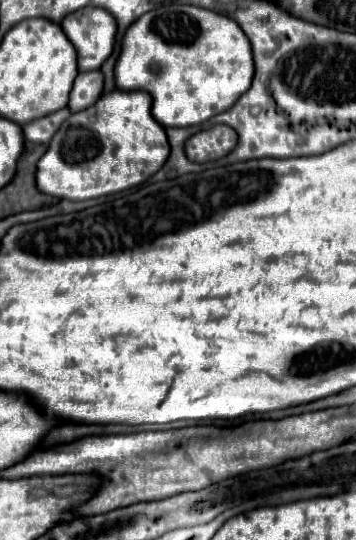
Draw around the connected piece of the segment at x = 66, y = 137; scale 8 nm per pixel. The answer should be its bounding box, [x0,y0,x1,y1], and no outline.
[36,89,170,201]

